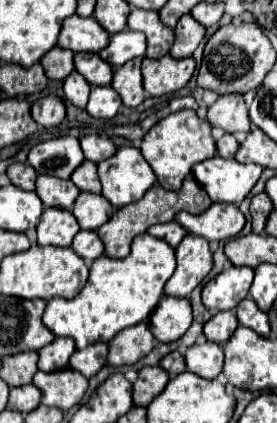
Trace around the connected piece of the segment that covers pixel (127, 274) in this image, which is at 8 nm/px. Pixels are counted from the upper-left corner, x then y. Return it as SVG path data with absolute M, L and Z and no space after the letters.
M140 234L132 242L128 258L112 260L108 256L100 256L94 260L86 286L72 300L52 298L46 304L42 322L52 334L74 338L78 350L84 350L94 342L108 344L120 330L150 318L164 294L166 280L174 274L174 268L174 248L150 234Z

